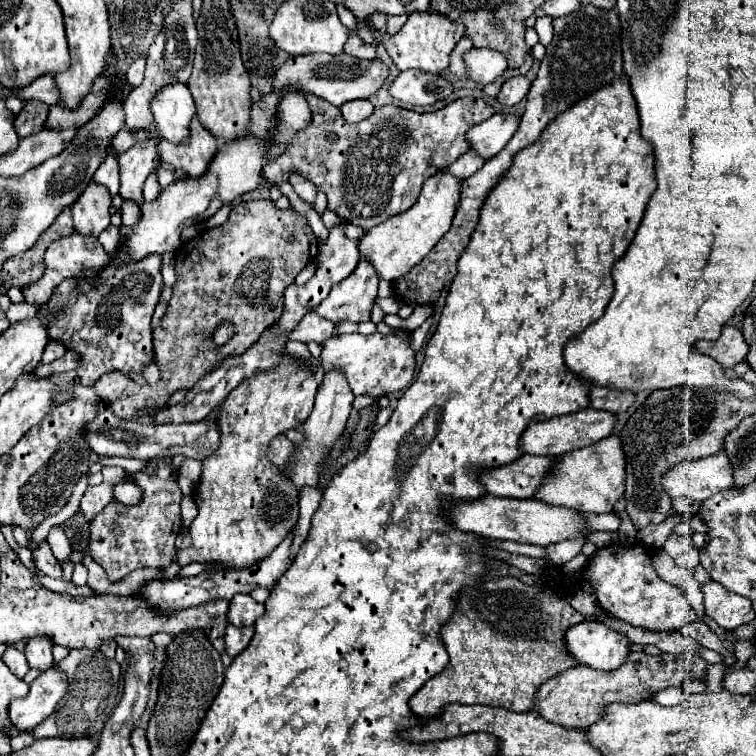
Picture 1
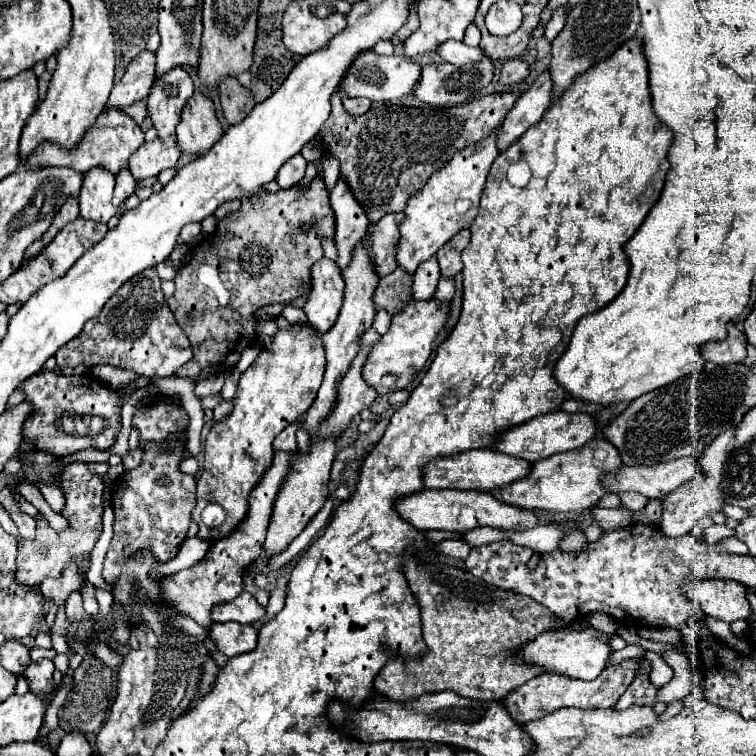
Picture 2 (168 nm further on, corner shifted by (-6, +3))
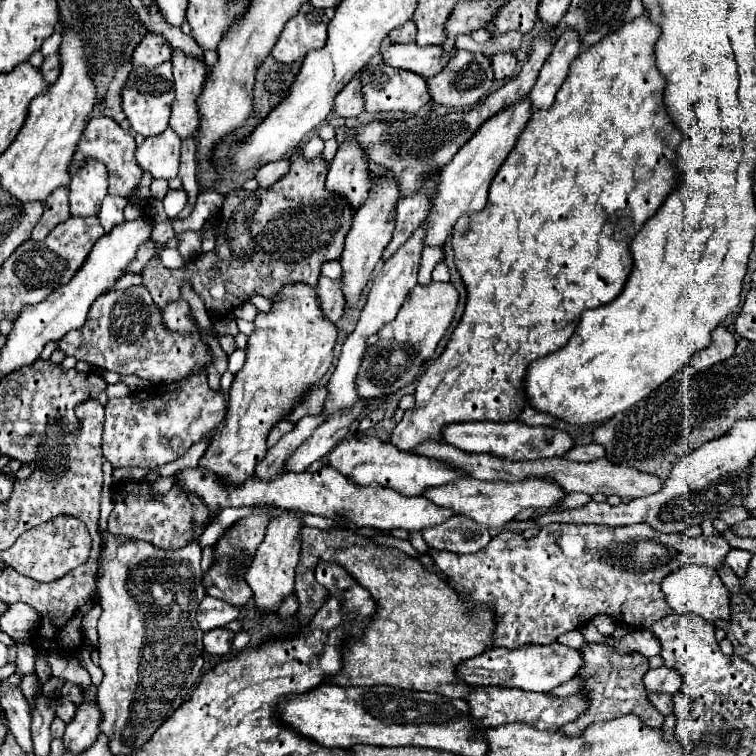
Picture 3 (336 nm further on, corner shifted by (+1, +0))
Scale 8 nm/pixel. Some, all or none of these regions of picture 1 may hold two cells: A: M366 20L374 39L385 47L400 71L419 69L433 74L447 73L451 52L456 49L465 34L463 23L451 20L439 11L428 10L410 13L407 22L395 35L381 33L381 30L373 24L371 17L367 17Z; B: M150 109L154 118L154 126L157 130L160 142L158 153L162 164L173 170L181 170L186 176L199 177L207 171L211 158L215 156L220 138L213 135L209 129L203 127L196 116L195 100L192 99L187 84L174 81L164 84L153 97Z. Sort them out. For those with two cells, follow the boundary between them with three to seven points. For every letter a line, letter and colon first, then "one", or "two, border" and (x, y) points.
A: one
B: two, border (195, 115), (187, 125), (186, 138), (179, 142), (161, 140)

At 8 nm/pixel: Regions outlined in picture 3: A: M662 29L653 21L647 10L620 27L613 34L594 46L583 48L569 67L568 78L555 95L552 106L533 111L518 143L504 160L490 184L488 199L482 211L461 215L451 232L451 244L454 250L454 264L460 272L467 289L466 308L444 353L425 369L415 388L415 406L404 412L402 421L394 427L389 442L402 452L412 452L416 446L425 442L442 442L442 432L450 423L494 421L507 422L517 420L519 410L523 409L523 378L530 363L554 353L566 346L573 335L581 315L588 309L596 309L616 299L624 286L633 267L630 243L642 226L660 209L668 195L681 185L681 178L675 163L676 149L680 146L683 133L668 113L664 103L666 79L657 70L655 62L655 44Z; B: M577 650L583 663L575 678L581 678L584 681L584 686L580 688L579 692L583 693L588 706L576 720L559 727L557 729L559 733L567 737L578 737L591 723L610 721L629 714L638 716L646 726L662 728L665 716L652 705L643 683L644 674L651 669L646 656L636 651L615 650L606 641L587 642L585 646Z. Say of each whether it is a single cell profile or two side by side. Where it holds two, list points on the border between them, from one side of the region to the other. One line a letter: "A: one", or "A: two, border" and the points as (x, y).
A: one
B: one

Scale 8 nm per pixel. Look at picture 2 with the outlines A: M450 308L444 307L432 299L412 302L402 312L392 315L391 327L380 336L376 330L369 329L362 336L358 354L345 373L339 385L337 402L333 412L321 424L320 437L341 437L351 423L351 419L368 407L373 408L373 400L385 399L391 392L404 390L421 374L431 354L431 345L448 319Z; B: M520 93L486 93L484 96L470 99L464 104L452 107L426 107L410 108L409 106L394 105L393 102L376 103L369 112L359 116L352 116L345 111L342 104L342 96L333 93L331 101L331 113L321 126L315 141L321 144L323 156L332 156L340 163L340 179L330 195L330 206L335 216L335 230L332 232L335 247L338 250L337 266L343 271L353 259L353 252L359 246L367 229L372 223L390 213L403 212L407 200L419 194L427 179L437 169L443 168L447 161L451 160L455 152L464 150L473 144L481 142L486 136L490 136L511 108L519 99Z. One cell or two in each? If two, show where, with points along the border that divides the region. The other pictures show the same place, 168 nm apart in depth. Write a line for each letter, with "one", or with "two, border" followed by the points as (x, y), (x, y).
A: two, border (380, 336), (365, 355), (361, 368), (362, 379), (374, 390), (379, 398)
B: two, border (340, 179), (348, 185), (354, 199), (362, 207), (367, 219), (371, 223)

